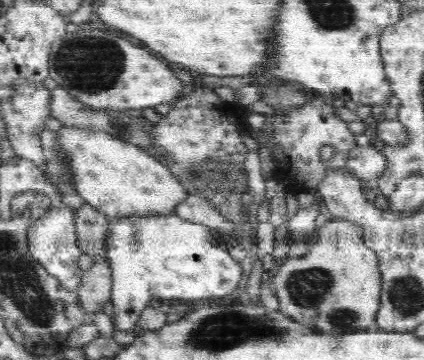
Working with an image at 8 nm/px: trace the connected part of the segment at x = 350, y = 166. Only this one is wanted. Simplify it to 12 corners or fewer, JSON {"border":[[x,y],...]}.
{"border":[[374,144],[356,147],[347,170],[359,179],[379,179],[387,158]]}

